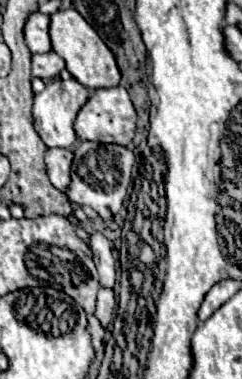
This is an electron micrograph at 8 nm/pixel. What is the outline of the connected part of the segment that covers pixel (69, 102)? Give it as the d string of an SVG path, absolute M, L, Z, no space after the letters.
M71 78L69 82L53 80L45 86L43 92L35 94L35 102L33 102L35 130L47 146L69 148L69 146L75 144L77 136L75 136L75 130L73 130L73 122L75 122L75 116L81 110L81 106L87 102L87 98L89 98L89 90L85 86L81 86L75 78Z

